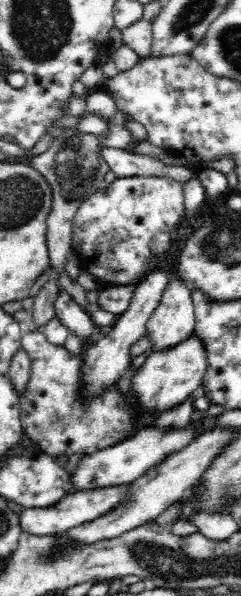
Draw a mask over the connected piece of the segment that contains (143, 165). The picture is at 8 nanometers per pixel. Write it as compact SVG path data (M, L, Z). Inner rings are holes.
M102 147L102 158L108 163L109 170L118 178L135 176L170 177L186 184L195 177L195 173L183 165L166 165L150 156L138 155L132 150L115 147Z

